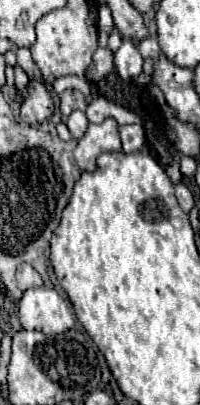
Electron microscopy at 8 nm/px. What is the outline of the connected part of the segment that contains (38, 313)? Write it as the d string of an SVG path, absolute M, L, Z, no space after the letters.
M46 286L24 292L18 316L24 330L40 330L42 334L64 334L76 324L70 304Z

